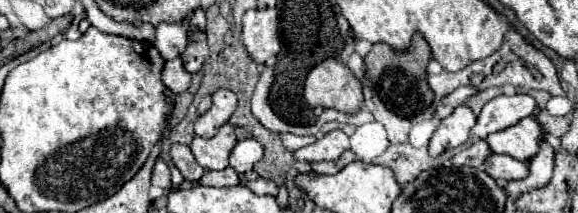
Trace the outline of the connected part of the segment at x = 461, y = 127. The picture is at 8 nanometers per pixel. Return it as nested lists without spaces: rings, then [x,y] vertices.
[[[467,105],[455,107],[455,111],[445,117],[439,127],[435,129],[431,141],[429,141],[429,155],[435,157],[443,153],[449,147],[459,147],[469,141],[471,127],[475,125],[475,115]]]

